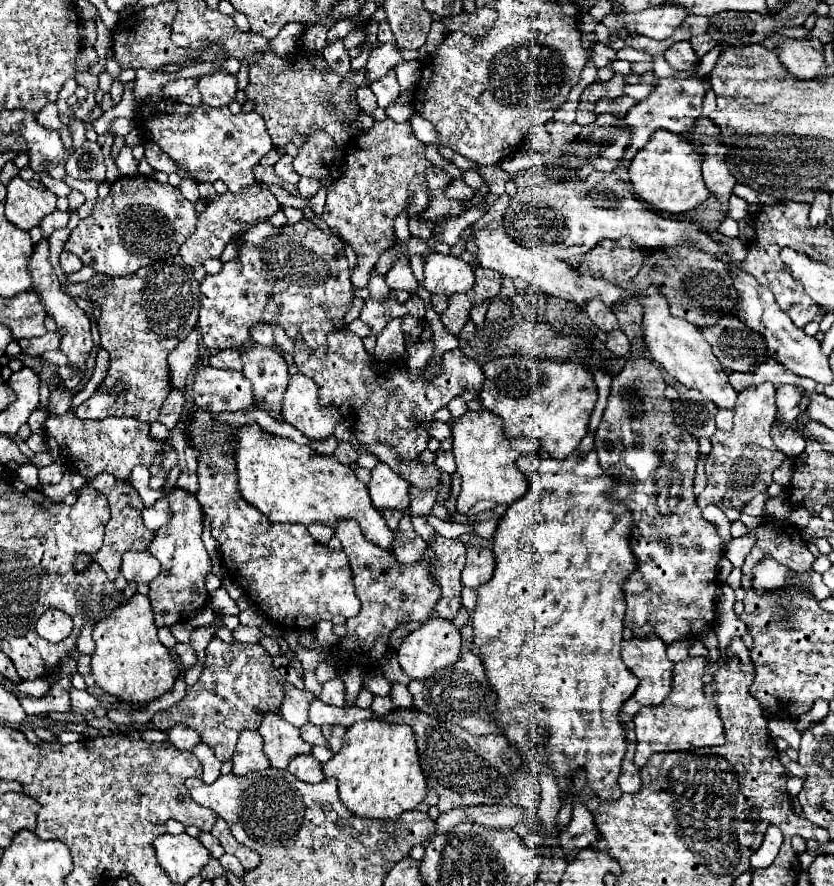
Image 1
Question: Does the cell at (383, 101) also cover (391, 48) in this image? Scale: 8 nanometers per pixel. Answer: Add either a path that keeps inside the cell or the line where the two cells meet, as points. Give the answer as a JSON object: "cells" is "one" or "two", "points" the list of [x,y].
{"cells":"two","points":[[371,81],[377,81],[381,76],[384,76],[390,69],[394,68]]}

